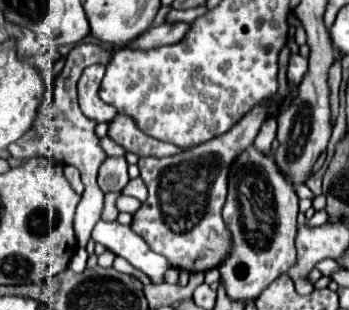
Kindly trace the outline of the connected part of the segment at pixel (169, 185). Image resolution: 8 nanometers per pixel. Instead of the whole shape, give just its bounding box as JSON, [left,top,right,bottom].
[131,103,269,273]

